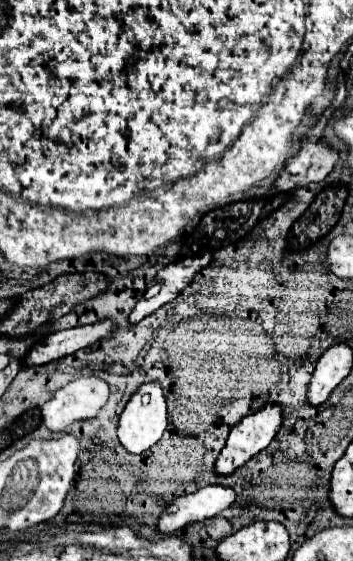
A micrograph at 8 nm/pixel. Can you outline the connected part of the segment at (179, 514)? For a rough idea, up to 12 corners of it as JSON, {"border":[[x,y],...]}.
{"border":[[209,484],[175,498],[157,526],[165,534],[217,516],[235,502],[229,486]]}

